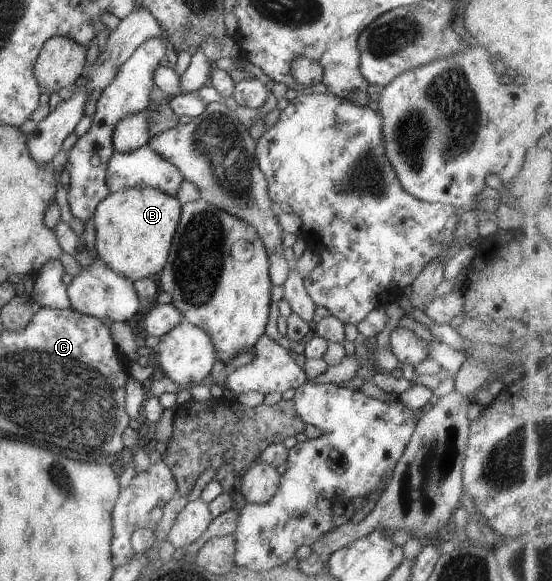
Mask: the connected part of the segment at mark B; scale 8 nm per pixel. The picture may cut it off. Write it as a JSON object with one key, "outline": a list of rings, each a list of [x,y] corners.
{"outline":[[[133,187],[110,192],[95,207],[92,216],[95,228],[94,248],[114,273],[132,281],[158,275],[169,255],[171,239],[181,215],[181,204],[159,189]]]}

